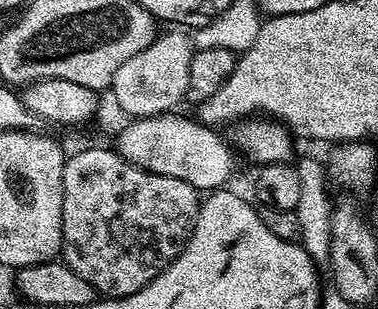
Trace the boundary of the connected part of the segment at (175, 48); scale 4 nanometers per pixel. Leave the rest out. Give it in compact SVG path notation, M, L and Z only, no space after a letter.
M169 28L166 32L158 33L143 52L138 52L127 60L127 64L119 67L115 72L111 95L117 101L117 106L123 113L129 114L130 119L150 118L156 114L168 114L182 101L186 101L185 85L187 75L191 72L193 59L193 39L184 29Z

